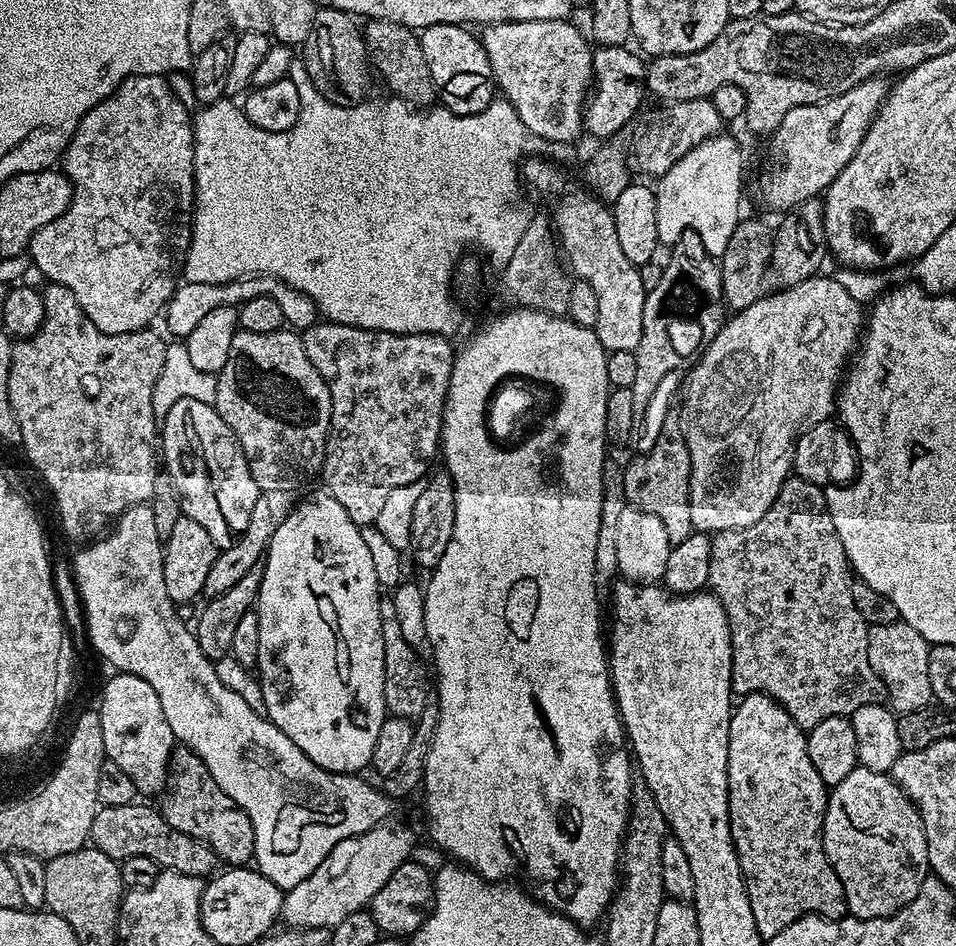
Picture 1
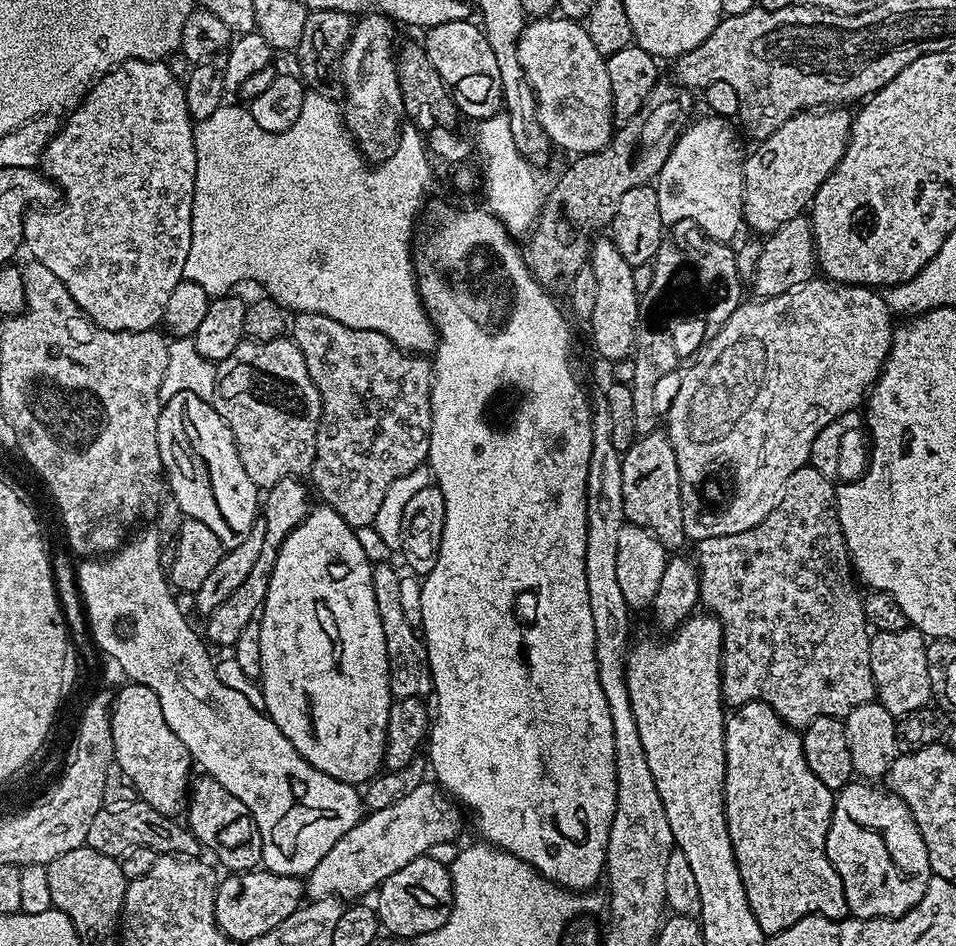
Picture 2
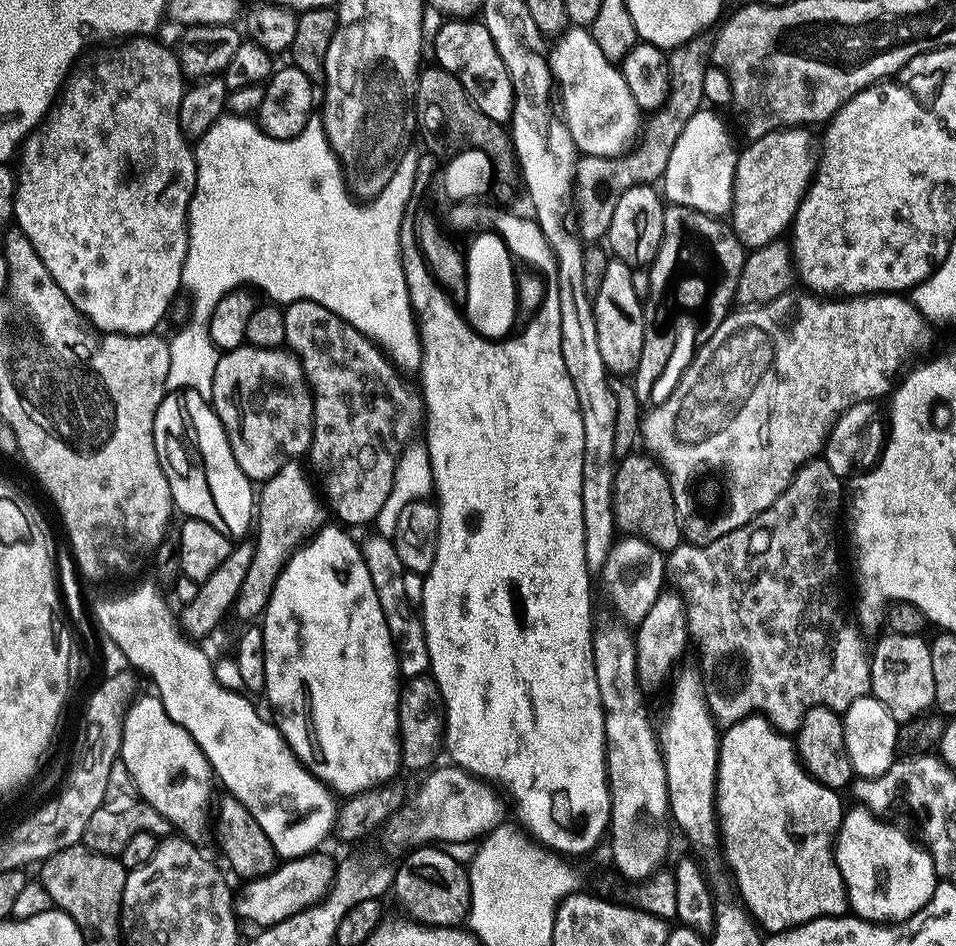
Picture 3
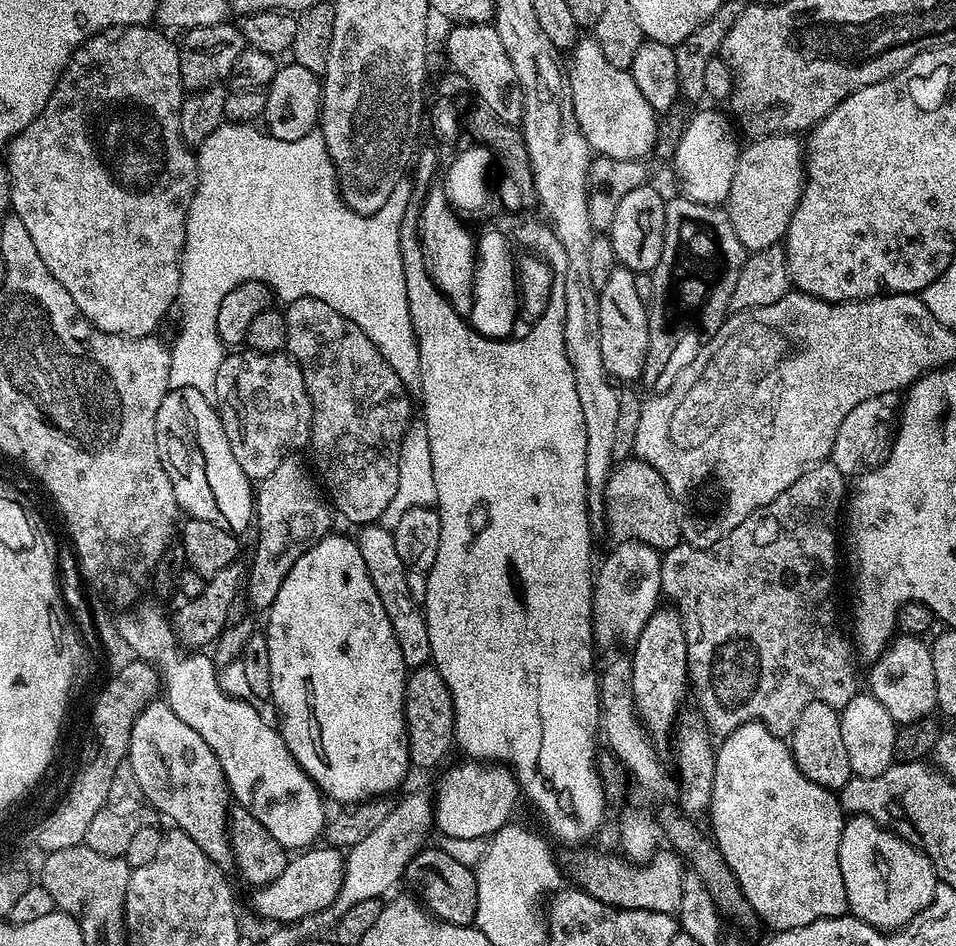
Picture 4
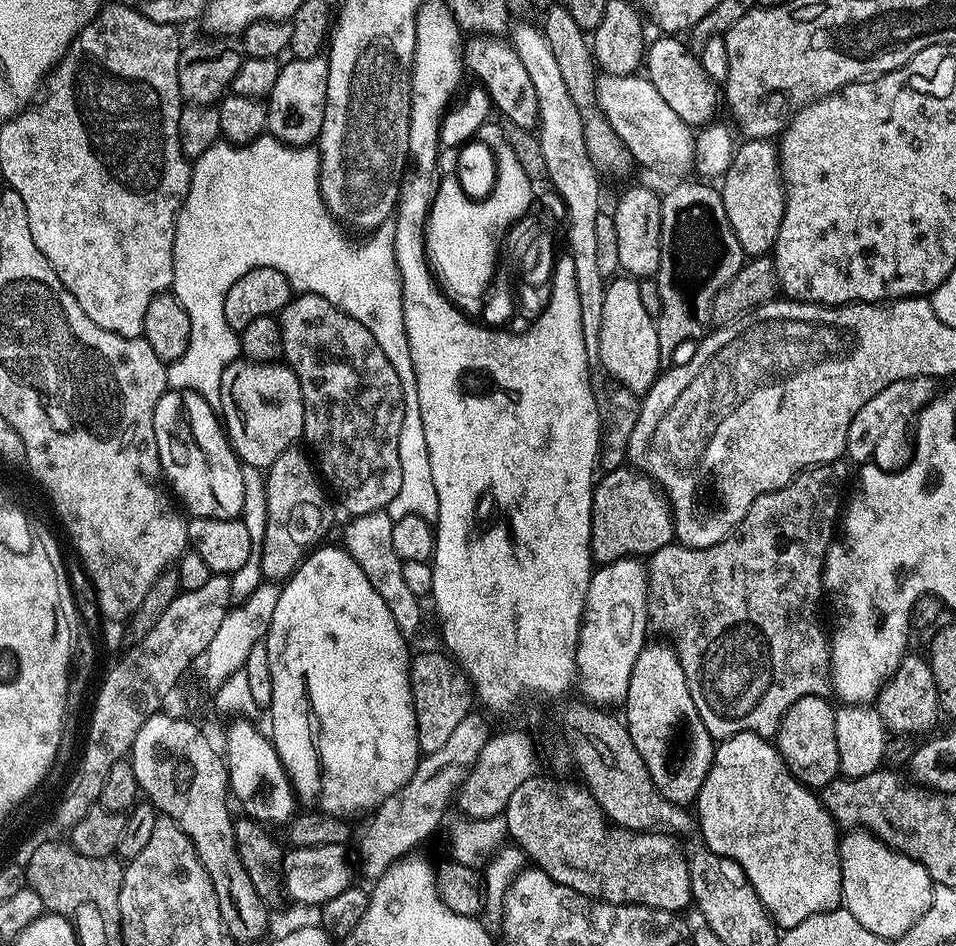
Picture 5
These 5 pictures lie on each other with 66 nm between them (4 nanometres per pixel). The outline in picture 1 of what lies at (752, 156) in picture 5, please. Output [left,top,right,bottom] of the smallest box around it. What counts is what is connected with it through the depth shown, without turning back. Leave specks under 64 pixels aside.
[760,78,890,214]

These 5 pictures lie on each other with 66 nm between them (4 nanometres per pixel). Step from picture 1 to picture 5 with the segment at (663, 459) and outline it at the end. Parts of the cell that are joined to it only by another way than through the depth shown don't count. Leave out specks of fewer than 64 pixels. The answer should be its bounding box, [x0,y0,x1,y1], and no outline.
[592,466,676,565]

